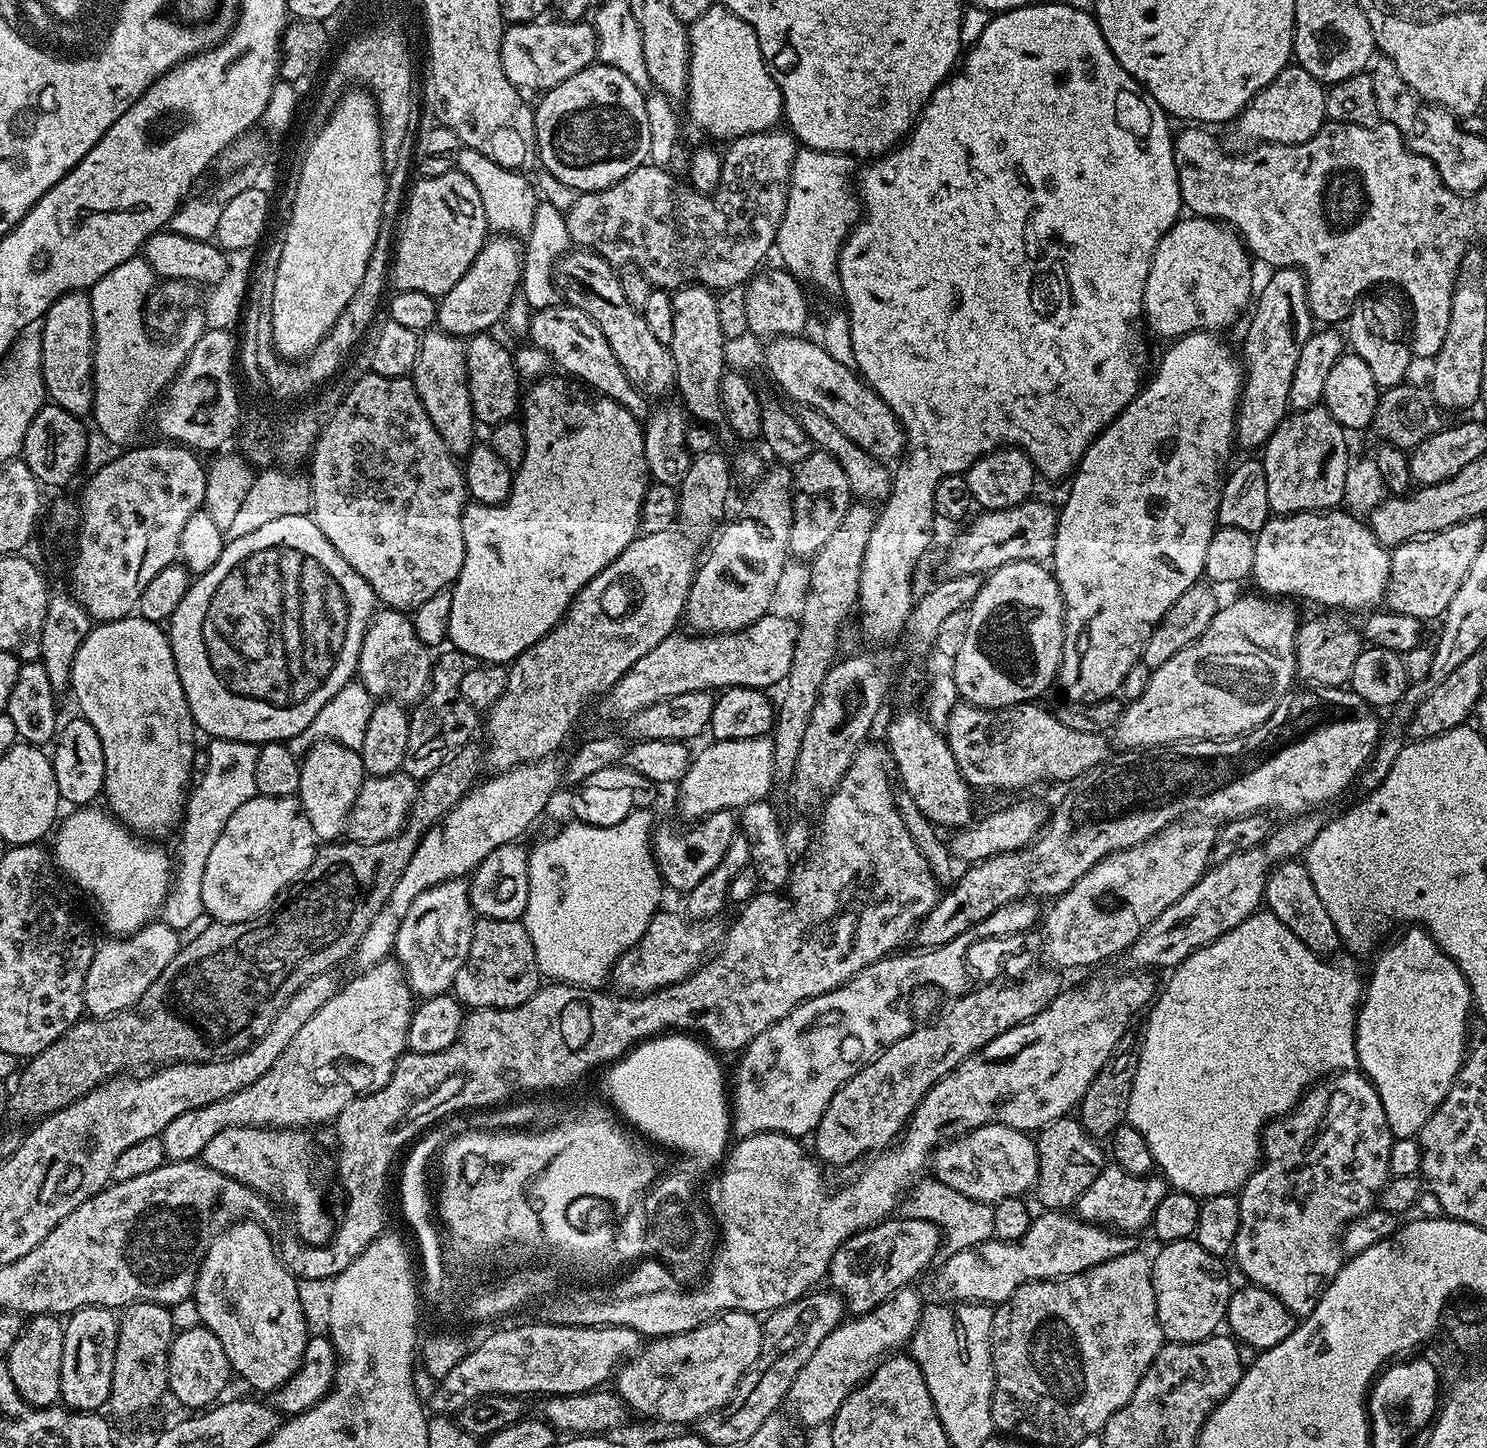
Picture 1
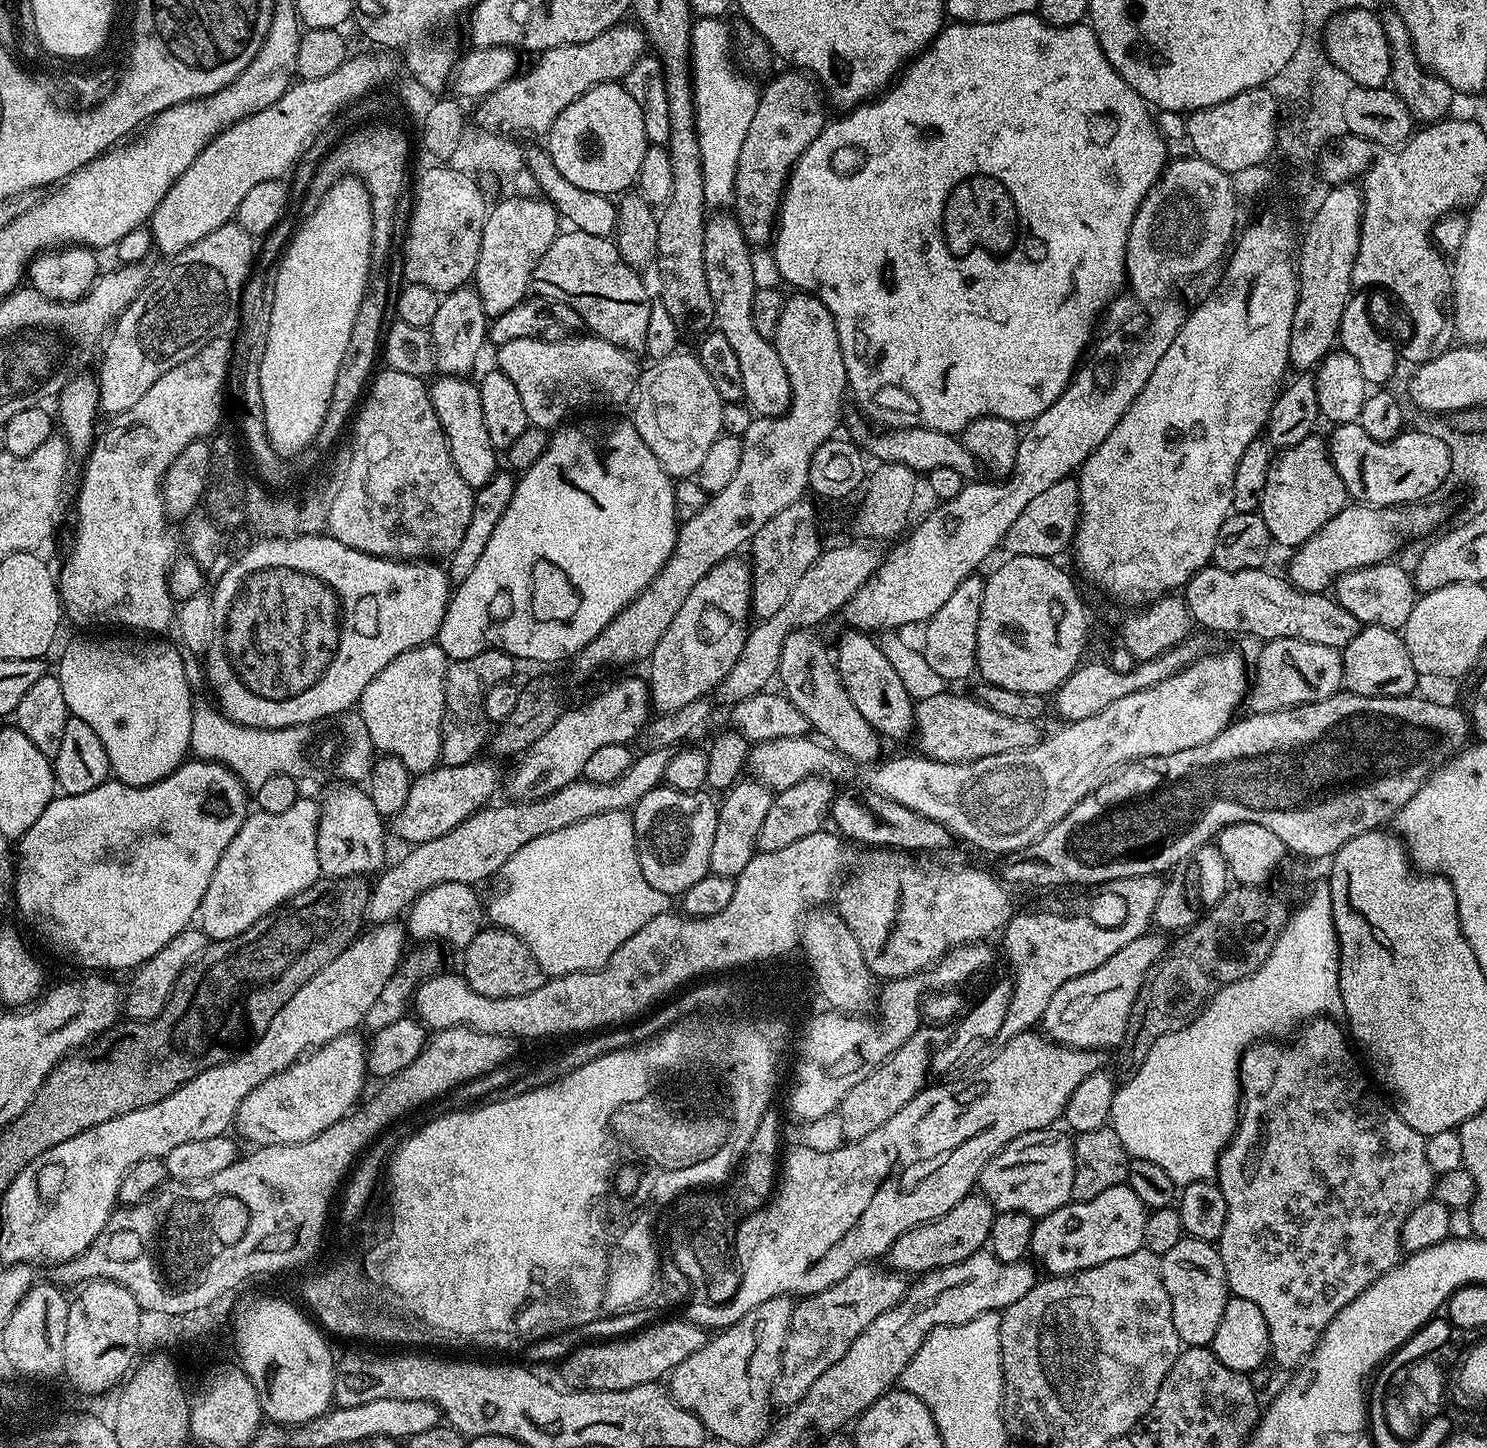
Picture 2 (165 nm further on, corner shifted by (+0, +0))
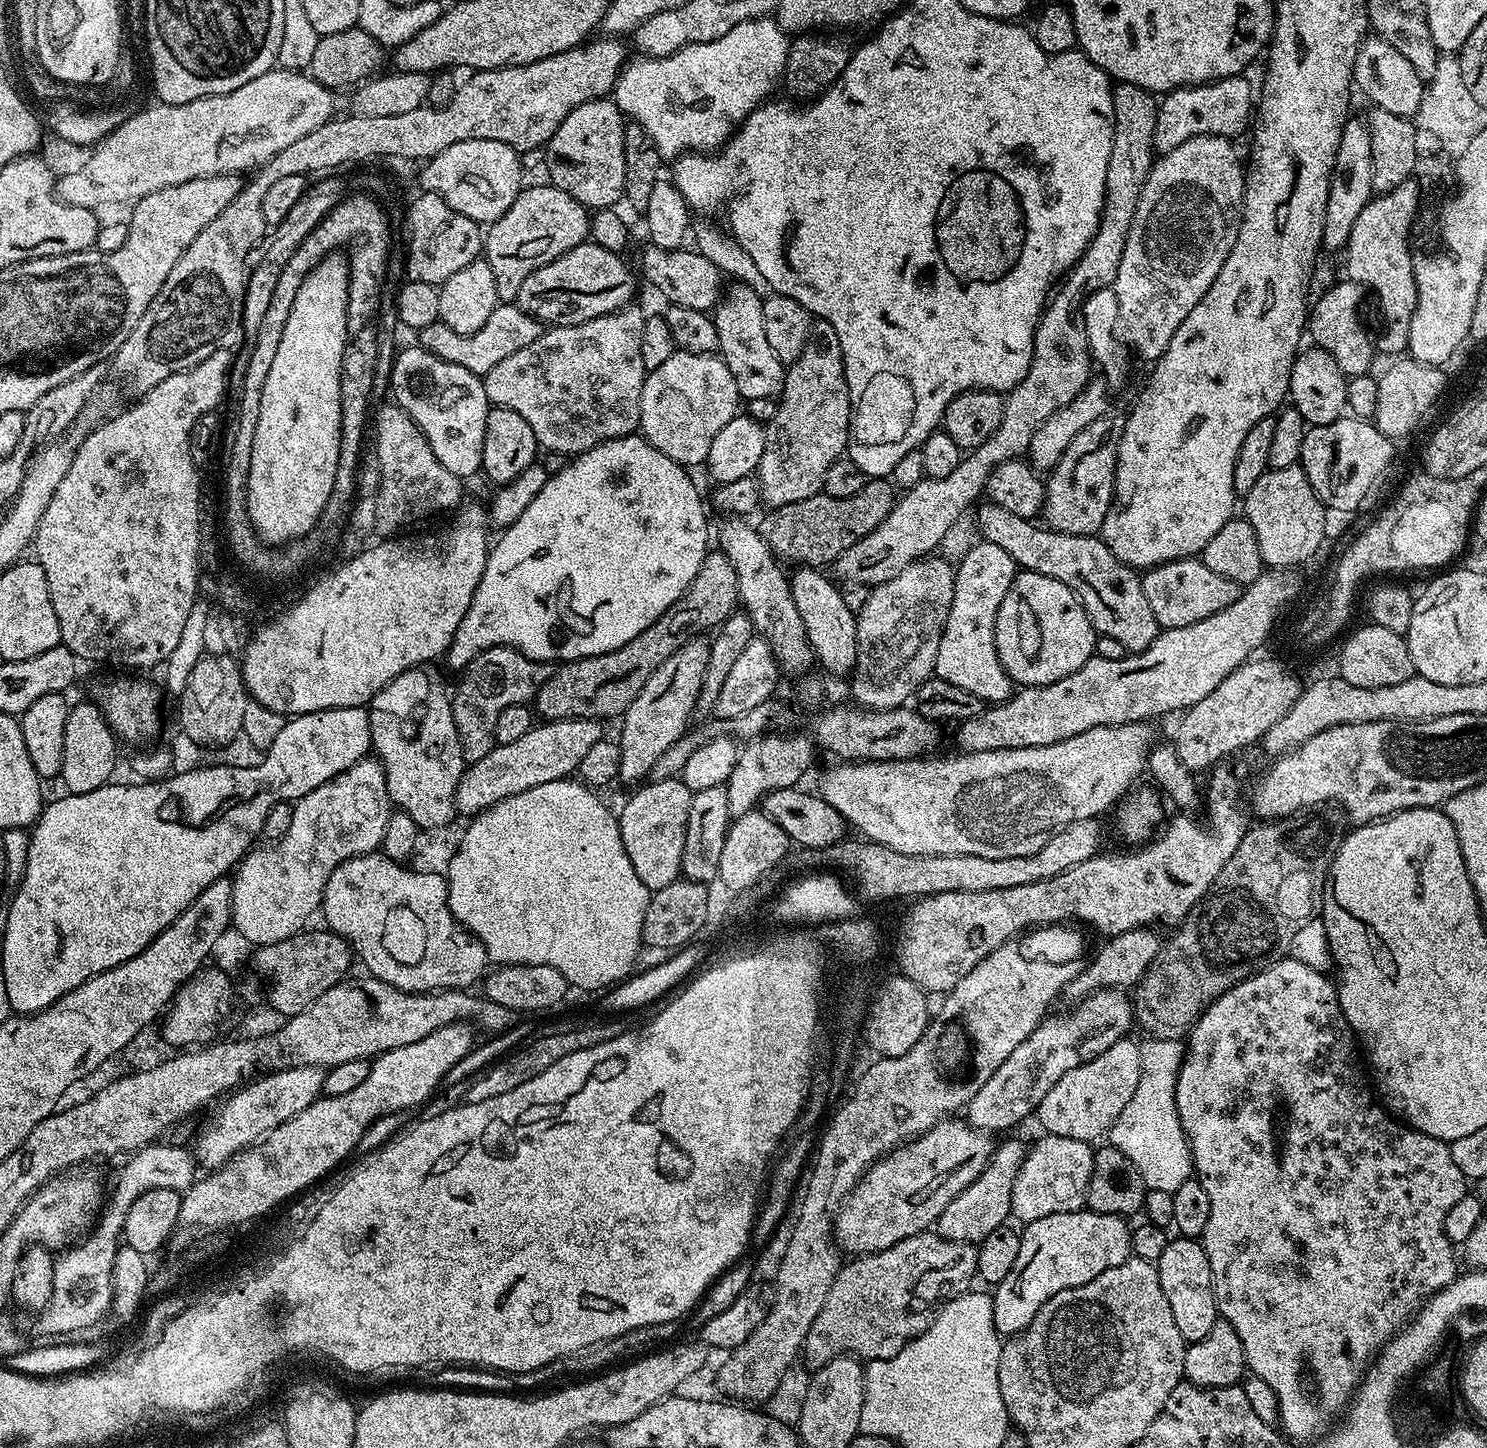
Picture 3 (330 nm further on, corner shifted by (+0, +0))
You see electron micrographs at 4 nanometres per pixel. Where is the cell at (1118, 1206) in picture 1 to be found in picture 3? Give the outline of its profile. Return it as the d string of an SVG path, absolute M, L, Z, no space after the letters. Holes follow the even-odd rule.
M1091 1210L1067 1212L1066 1214L1050 1214L1046 1218L1038 1218L1034 1222L1024 1224L1020 1232L1020 1245L1018 1246L1018 1259L1006 1278L995 1285L992 1305L994 1306L994 1326L1001 1337L1011 1338L1017 1332L1025 1332L1034 1322L1034 1314L1054 1294L1062 1290L1070 1290L1074 1286L1082 1286L1102 1270L1110 1270L1114 1266L1122 1266L1132 1255L1132 1228L1129 1221L1123 1216L1114 1214L1098 1214Z

